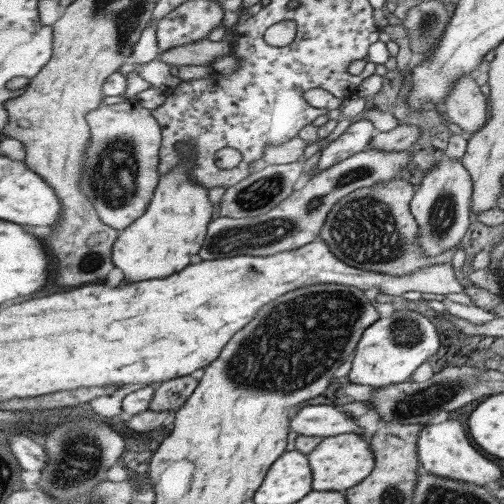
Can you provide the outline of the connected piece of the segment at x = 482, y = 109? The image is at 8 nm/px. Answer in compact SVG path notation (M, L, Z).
M471 74L457 79L441 107L448 120L459 126L467 136L485 126L489 116L487 102Z

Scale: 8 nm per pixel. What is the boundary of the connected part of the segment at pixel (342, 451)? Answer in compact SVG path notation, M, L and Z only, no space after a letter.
M341 434L322 439L312 452L309 452L309 465L312 468L313 491L345 492L363 482L372 471L374 459L371 449L358 434Z

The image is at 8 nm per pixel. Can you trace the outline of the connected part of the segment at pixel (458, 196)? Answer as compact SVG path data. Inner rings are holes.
M444 154L437 159L435 167L423 175L408 204L409 212L418 227L417 243L423 255L435 257L453 245L458 246L469 226L471 185L469 173L463 165L457 160L450 160Z

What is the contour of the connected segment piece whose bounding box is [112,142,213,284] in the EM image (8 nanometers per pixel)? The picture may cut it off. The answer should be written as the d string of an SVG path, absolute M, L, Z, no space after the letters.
M179 142L177 149L181 153L181 162L173 170L169 170L167 174L160 176L160 184L157 186L155 196L153 196L148 210L140 219L136 220L132 227L128 227L123 231L114 244L113 264L124 273L126 284L167 278L167 276L173 276L173 274L181 272L183 268L195 262L194 258L200 254L205 239L208 238L208 229L212 224L211 216L213 216L213 202L209 198L210 189L197 184L195 180L191 180L191 169L197 163L197 152L193 150L193 146L189 142Z

